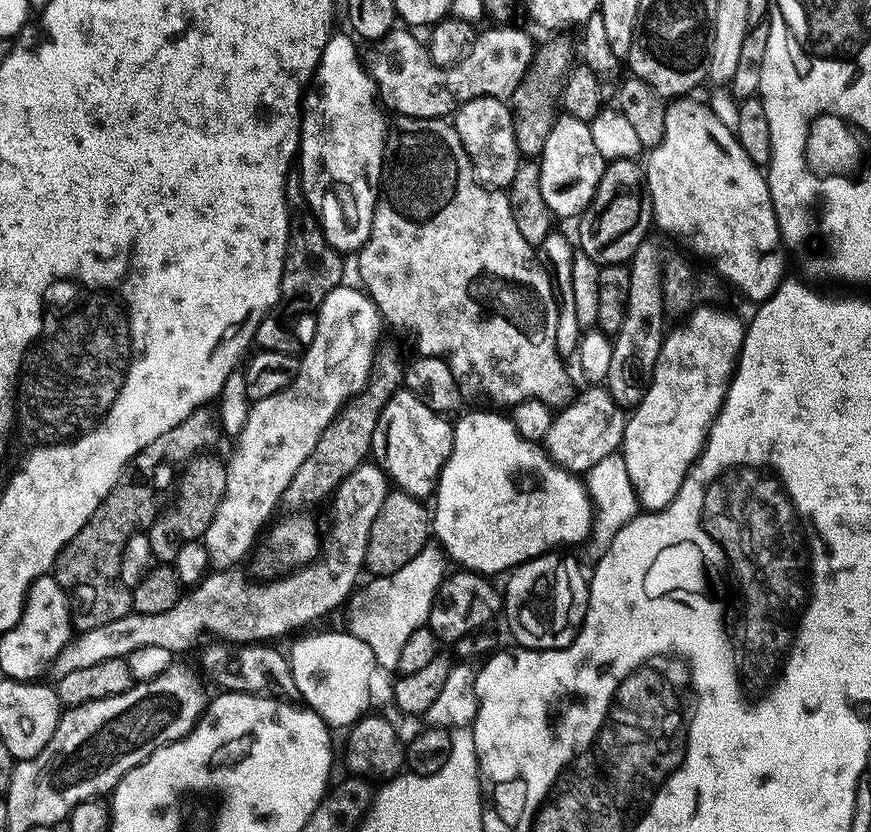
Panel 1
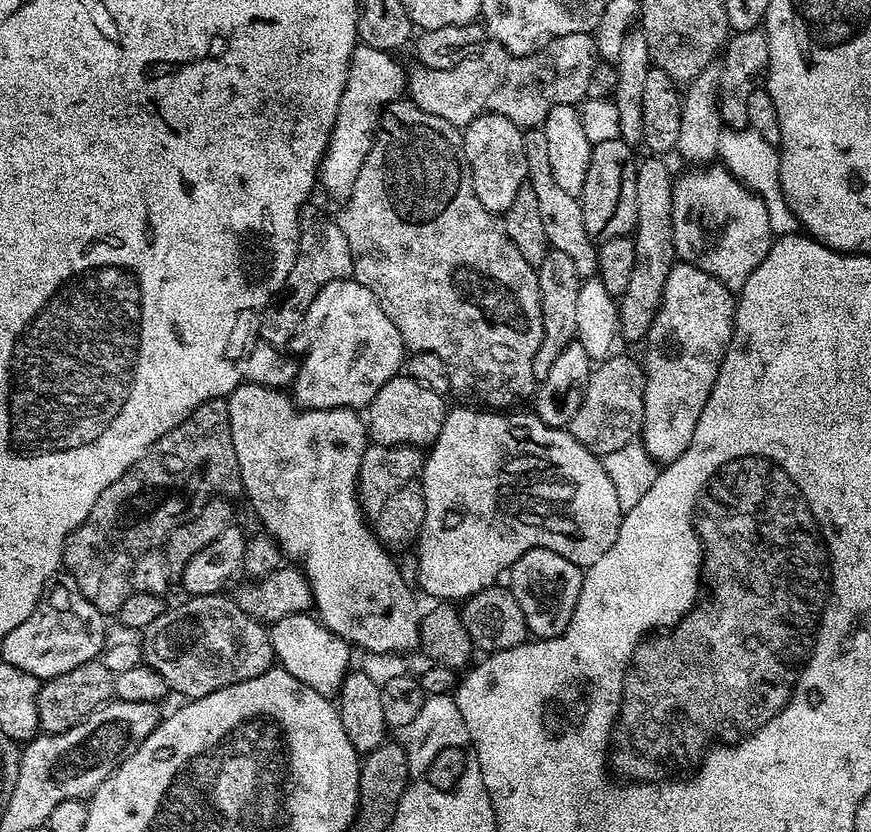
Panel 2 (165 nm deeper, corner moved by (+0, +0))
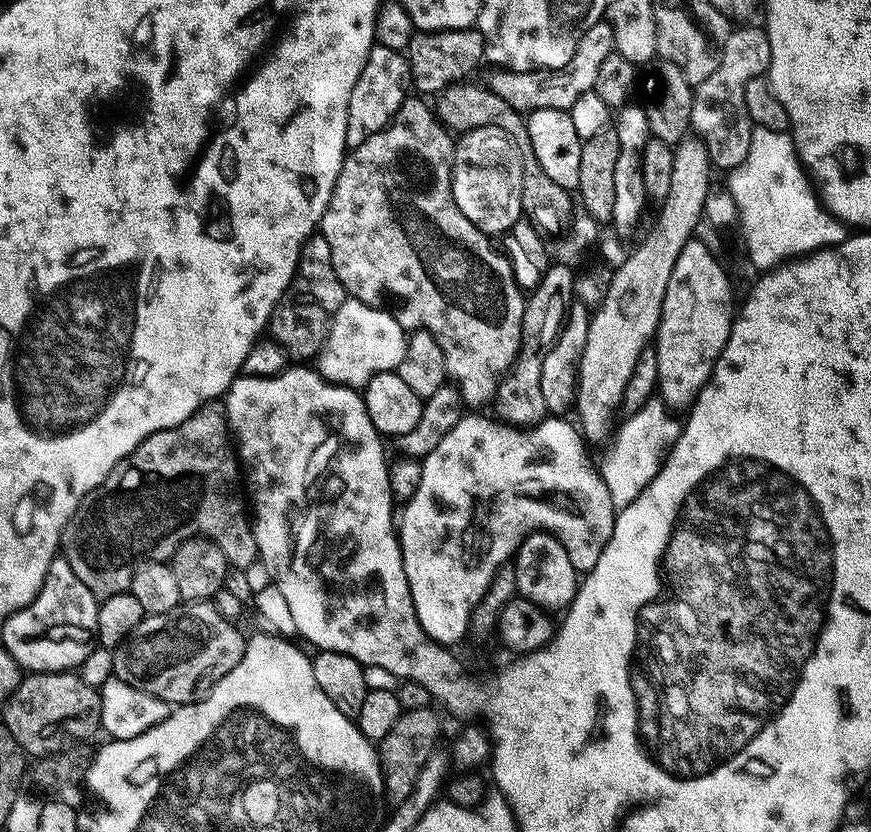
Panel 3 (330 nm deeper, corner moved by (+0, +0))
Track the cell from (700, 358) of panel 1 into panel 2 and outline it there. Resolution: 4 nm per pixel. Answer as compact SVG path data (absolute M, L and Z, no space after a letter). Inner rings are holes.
M683 262L673 263L670 274L668 275L668 281L664 287L664 299L660 302L660 309L656 311L656 317L646 337L646 345L648 344L648 364L646 360L646 371L644 373L644 423L642 425L642 443L646 451L652 455L653 460L659 462L661 465L667 466L673 464L673 462L688 449L690 442L694 438L694 430L698 426L698 418L702 414L702 410L710 398L712 387L718 378L718 370L722 366L726 350L732 344L732 331L736 329L737 303L738 300L734 295L733 289L725 286L718 278L706 274L702 269L696 268L692 264L685 264Z

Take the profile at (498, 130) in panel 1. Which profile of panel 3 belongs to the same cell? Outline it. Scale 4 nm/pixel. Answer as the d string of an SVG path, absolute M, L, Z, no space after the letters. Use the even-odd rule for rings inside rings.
M486 125L475 128L463 133L455 141L452 153L452 197L458 210L462 210L462 214L470 218L470 222L476 229L489 237L496 238L499 232L511 233L513 226L522 218L523 164L524 156L514 137L506 130L499 129L498 126Z

